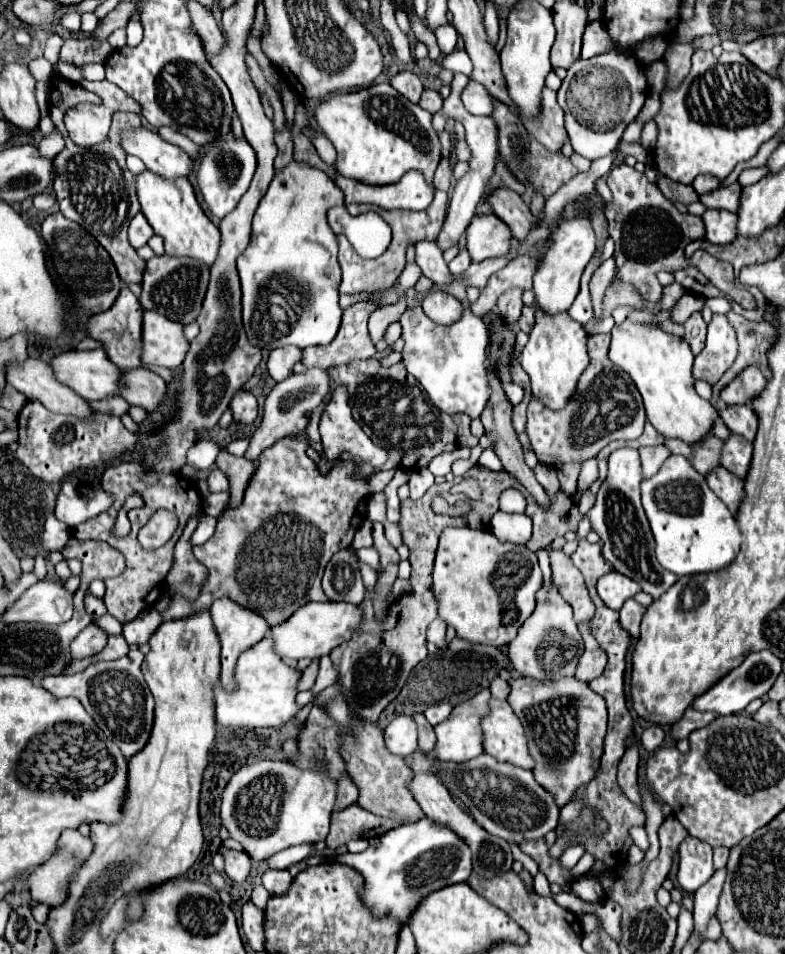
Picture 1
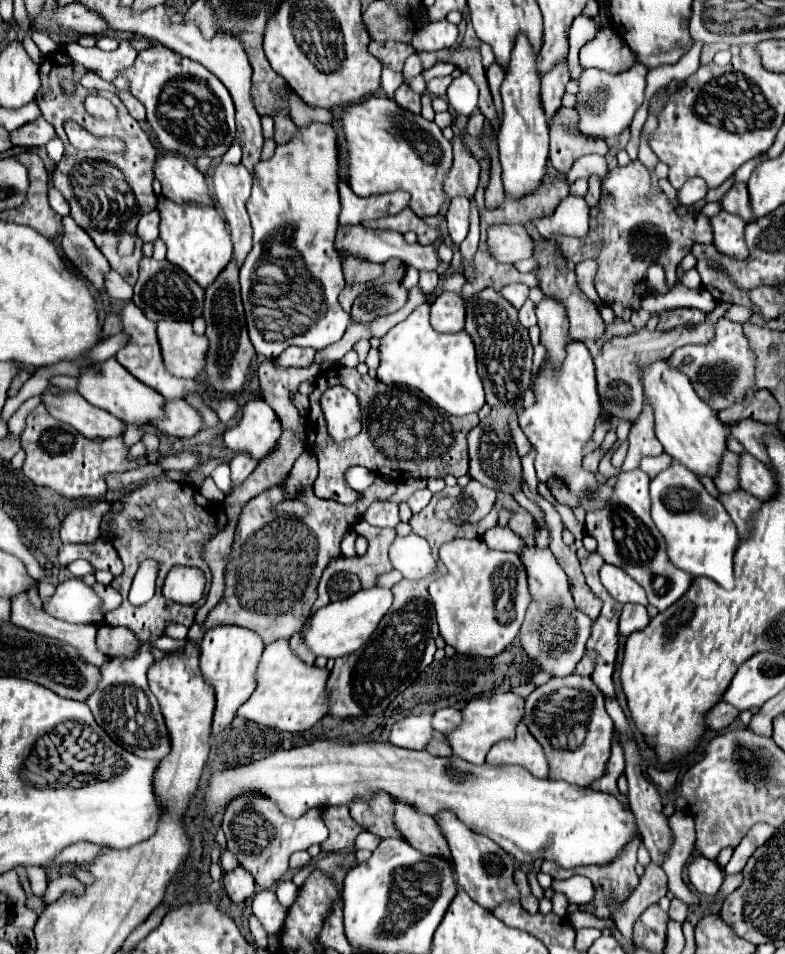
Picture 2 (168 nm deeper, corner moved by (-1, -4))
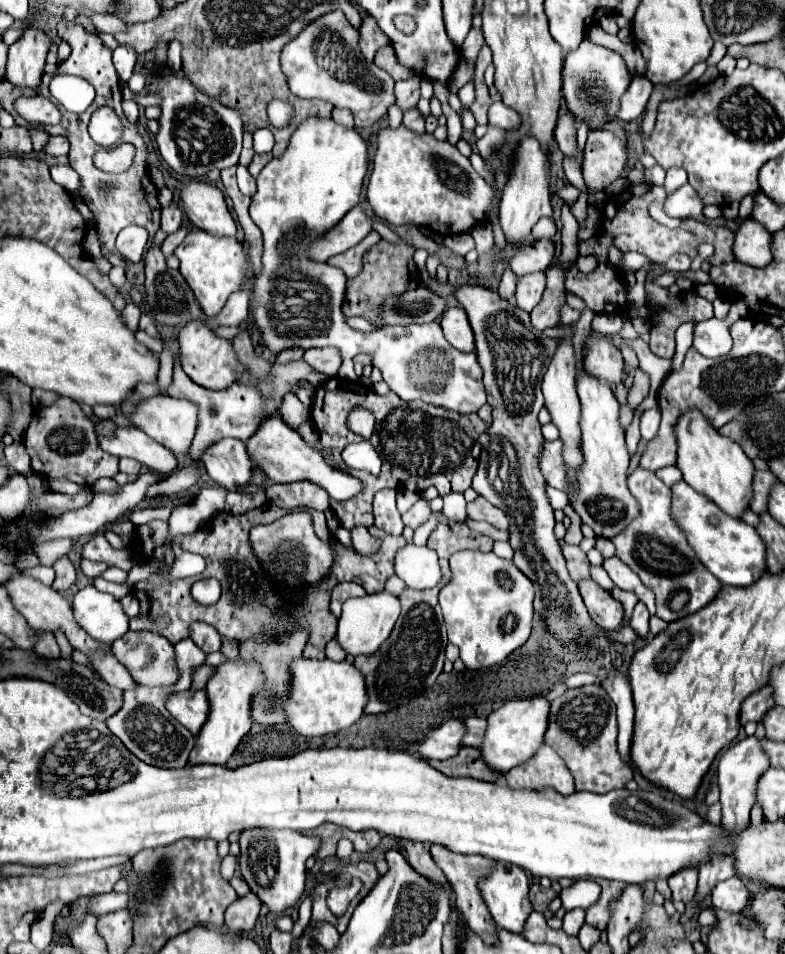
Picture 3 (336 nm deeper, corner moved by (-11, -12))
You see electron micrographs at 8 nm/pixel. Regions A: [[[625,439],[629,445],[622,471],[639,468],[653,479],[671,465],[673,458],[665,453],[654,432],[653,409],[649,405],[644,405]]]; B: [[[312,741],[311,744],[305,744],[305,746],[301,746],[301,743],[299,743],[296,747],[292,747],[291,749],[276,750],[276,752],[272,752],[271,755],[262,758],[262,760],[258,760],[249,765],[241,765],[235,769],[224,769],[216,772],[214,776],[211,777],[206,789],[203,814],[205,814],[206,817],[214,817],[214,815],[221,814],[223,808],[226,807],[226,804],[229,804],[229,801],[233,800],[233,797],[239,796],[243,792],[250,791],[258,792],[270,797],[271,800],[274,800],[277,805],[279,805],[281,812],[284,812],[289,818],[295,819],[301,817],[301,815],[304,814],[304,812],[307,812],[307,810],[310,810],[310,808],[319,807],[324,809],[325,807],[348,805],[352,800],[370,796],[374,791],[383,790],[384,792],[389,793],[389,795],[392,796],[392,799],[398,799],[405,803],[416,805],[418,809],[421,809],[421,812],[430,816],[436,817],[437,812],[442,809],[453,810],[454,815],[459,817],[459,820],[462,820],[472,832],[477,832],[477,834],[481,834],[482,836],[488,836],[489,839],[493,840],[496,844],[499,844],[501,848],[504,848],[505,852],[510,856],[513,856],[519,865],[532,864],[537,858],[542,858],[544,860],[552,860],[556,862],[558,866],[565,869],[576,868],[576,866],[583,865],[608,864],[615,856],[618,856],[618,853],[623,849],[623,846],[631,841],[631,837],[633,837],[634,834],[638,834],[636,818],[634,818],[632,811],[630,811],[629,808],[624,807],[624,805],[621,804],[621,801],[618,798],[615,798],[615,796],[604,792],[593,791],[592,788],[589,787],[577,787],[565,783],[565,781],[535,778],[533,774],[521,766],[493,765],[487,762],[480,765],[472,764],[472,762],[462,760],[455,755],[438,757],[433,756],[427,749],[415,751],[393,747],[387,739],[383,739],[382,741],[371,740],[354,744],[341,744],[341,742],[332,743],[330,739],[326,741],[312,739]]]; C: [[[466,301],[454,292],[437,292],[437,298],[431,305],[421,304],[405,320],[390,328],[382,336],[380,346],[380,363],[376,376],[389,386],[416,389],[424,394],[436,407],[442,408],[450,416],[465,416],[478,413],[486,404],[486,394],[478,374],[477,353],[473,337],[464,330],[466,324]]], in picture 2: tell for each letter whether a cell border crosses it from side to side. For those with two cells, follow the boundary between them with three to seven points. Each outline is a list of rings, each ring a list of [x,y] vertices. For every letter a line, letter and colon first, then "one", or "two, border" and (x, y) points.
A: two, border (663, 450), (656, 455), (645, 455), (639, 461), (638, 467)
B: one
C: two, border (430, 305), (429, 323), (438, 332), (452, 333), (461, 328), (463, 329)

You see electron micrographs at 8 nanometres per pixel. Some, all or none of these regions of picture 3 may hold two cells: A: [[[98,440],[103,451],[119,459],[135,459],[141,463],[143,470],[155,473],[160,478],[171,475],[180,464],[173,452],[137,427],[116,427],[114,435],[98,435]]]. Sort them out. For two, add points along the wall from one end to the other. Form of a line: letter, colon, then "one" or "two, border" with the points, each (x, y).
A: one

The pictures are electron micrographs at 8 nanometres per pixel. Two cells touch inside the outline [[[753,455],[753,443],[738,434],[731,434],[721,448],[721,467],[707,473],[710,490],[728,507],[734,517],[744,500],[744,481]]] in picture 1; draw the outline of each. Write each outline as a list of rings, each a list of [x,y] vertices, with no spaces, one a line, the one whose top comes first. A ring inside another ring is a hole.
[[[731,434],[721,448],[721,467],[745,481],[753,455],[753,443],[738,434]]]
[[[719,467],[707,473],[706,483],[719,500],[728,507],[730,513],[736,517],[745,497],[744,481],[723,467]]]

